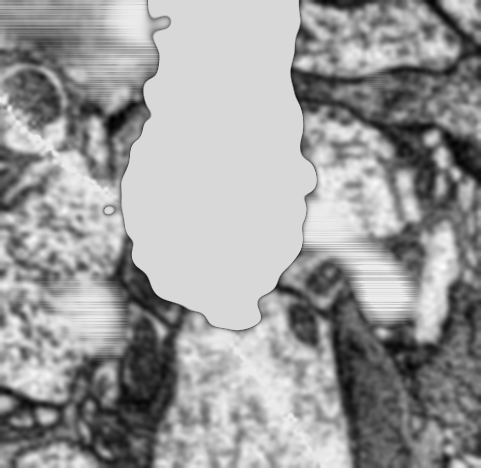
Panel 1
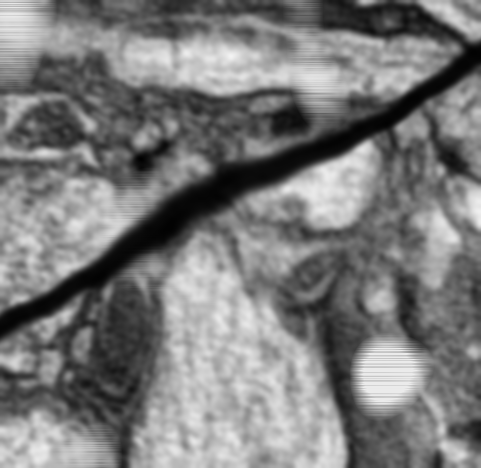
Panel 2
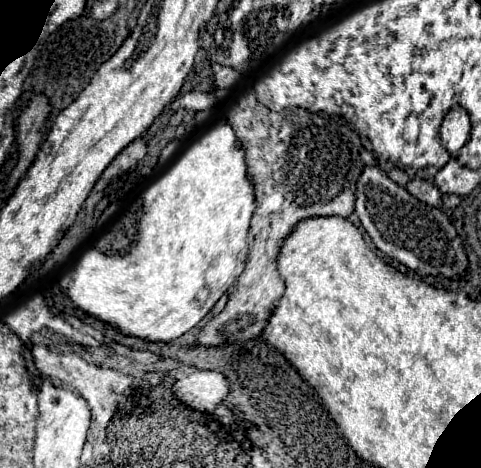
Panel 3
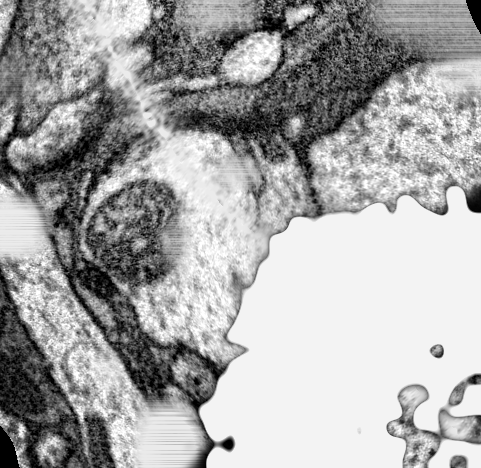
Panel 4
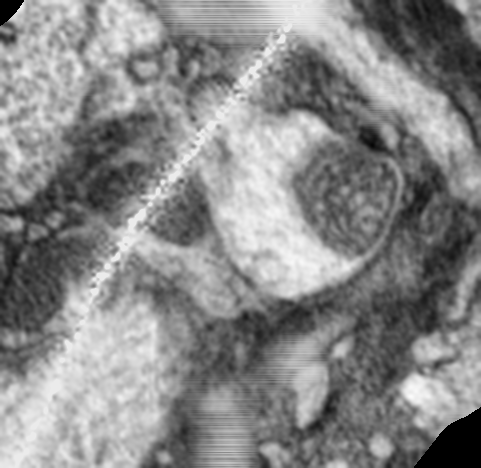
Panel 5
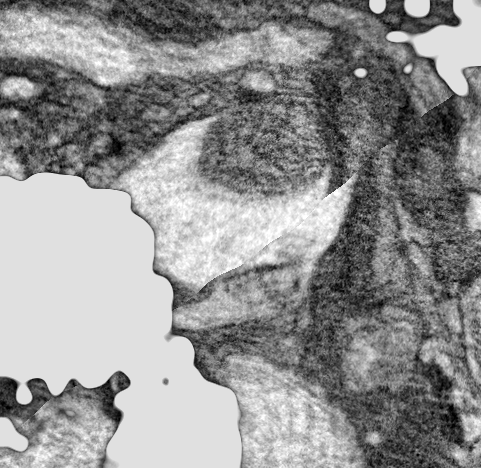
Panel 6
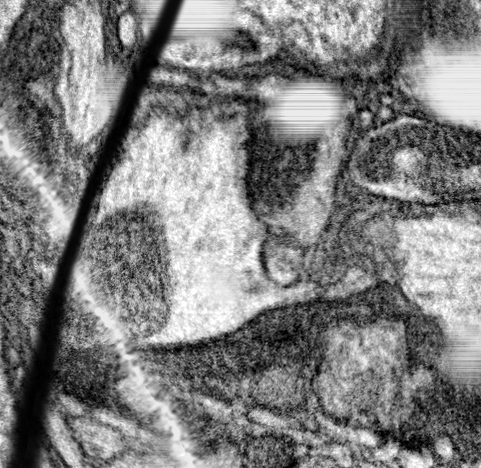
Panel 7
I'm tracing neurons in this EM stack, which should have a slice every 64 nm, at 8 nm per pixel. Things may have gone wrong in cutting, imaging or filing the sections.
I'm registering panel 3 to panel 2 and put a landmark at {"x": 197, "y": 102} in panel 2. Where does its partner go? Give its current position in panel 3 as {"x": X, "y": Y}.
{"x": 166, "y": 111}

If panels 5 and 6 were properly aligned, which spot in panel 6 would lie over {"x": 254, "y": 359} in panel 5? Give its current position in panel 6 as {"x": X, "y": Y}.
{"x": 352, "y": 305}

